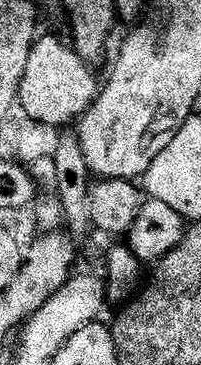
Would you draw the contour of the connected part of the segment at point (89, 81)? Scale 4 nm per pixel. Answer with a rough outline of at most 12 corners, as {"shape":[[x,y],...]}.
{"shape":[[40,36],[29,51],[18,108],[56,127],[101,92],[70,44]]}

